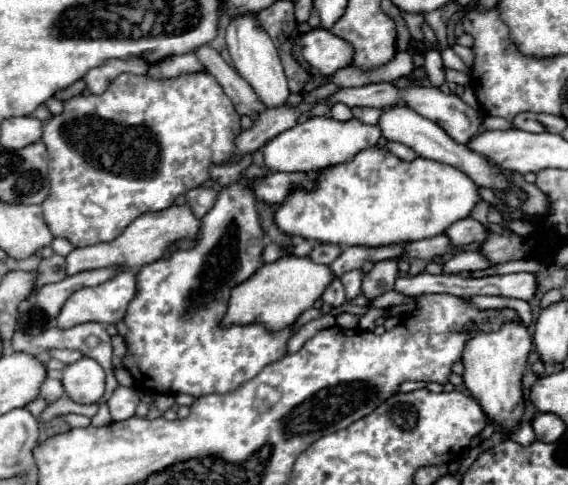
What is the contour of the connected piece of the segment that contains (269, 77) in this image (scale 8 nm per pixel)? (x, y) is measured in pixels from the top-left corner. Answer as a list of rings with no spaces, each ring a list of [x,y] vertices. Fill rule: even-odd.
[[[237,16],[227,26],[227,46],[233,60],[233,66],[237,74],[255,90],[259,100],[265,104],[265,108],[277,108],[289,104],[289,86],[287,78],[281,66],[281,60],[277,56],[277,50],[271,42],[271,38],[259,28],[255,16]]]

